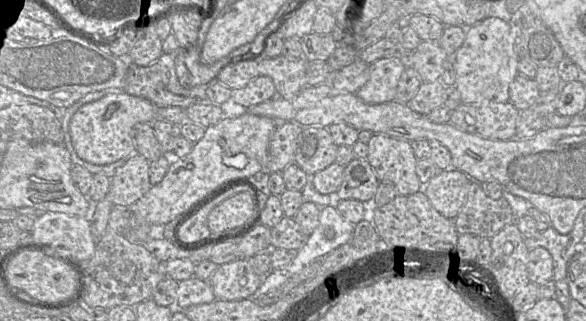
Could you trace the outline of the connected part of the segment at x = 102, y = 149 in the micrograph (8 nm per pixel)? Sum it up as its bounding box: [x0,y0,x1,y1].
[69,91,165,165]

